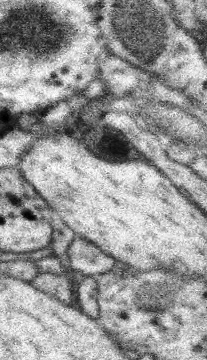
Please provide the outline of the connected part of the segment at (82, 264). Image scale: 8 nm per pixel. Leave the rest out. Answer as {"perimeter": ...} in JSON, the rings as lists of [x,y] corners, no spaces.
{"perimeter":[[[76,235],[67,249],[68,268],[95,277],[113,270],[117,260],[105,254],[95,243]]]}

